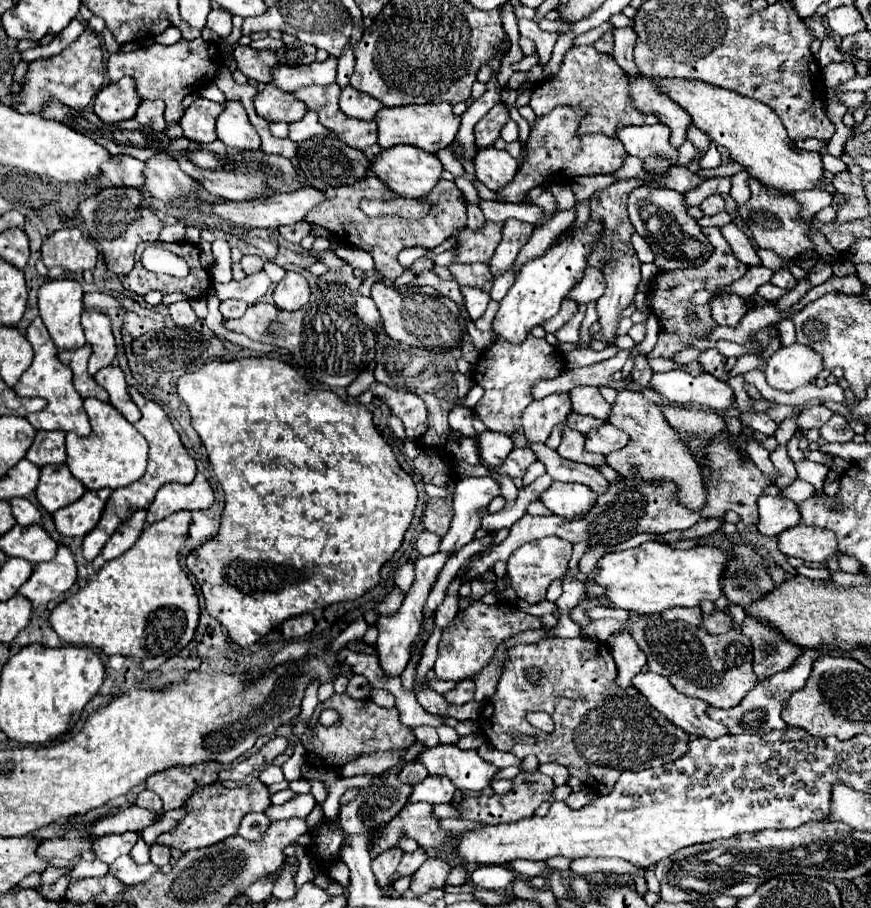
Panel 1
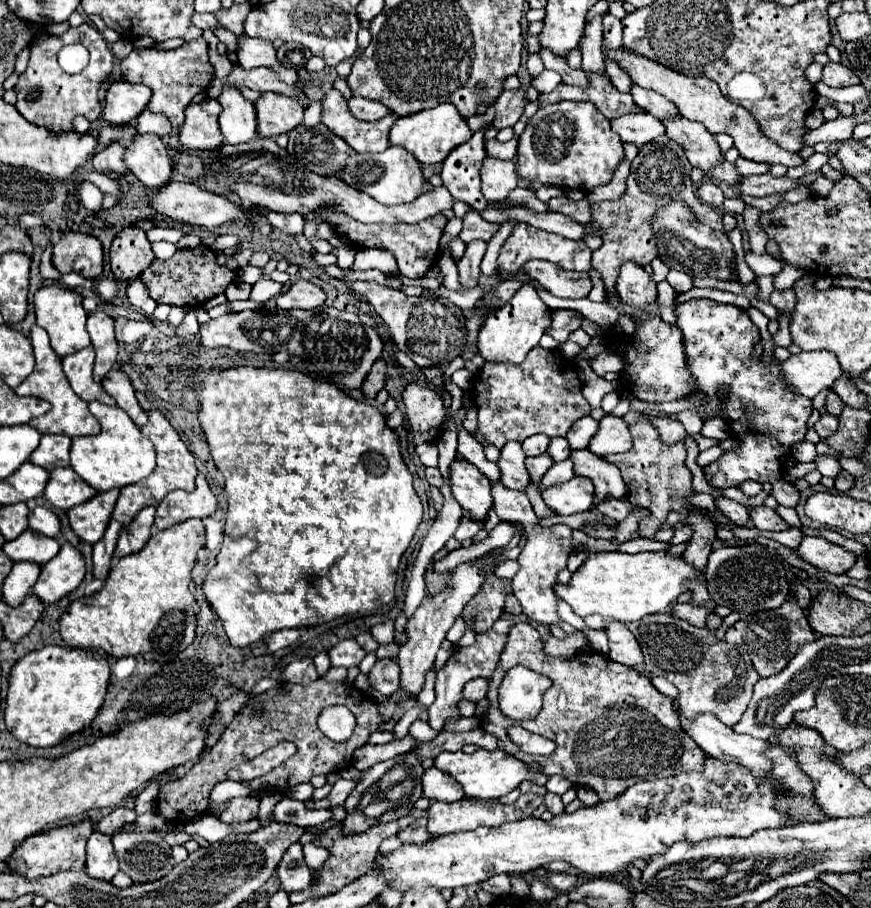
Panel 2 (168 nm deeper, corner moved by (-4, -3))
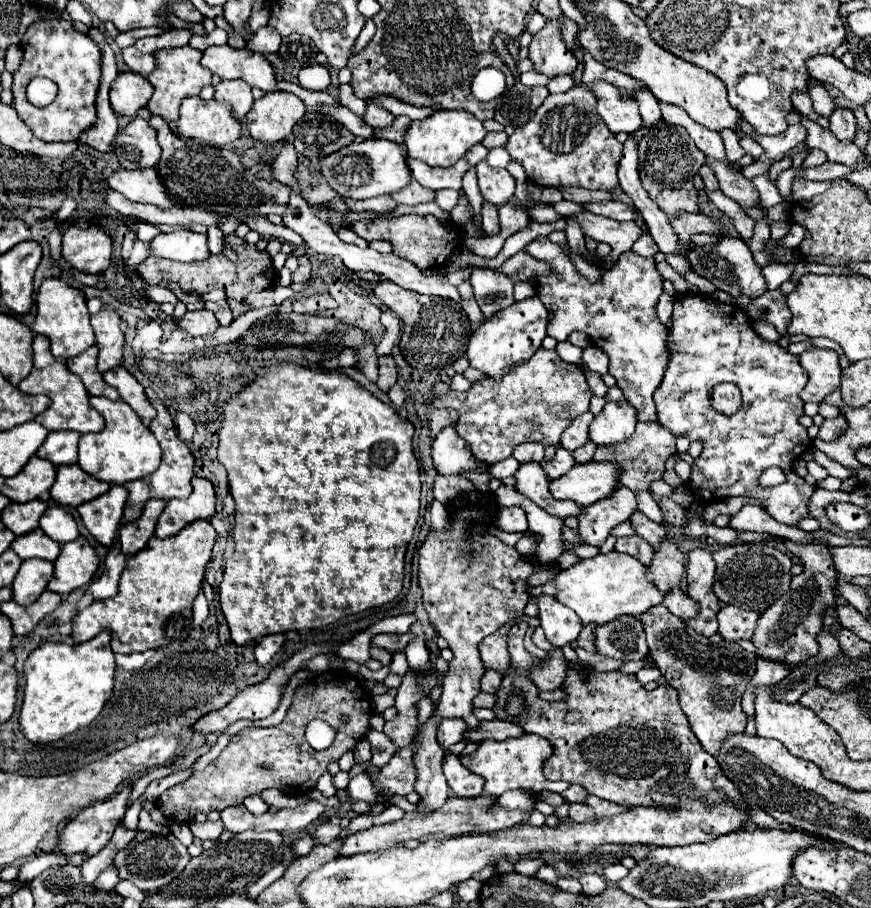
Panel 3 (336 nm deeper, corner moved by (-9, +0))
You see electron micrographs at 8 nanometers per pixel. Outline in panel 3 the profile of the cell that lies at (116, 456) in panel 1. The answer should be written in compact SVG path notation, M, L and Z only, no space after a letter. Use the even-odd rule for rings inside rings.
M91 398L91 406L105 418L105 428L101 432L83 434L79 440L79 466L91 474L97 480L109 482L109 484L125 484L131 480L139 480L149 476L151 472L155 472L161 464L161 448L157 438L151 434L151 430L141 422L141 418L129 408L129 404L125 404L123 400L109 400L109 398Z

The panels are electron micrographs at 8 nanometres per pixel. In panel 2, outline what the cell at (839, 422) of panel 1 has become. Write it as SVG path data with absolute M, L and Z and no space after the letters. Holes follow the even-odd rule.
M832 392L826 399L825 407L828 414L840 416L843 408L843 402L835 392Z

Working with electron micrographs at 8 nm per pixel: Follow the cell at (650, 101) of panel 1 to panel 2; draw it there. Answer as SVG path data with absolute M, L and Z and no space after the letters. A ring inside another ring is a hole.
M670 117L666 121L666 127L668 137L674 139L684 149L688 161L694 167L702 169L706 175L724 161L724 155L714 141L714 135L710 135L706 127L702 127L702 123L688 121L684 117Z

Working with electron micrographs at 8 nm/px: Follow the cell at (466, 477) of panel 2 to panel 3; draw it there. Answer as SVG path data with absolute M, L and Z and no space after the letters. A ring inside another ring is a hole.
M443 428L437 438L431 442L433 450L433 464L439 474L455 474L461 476L465 472L479 472L489 474L489 466L479 462L475 456L471 456L471 450L467 448L467 442L461 440L455 432L455 428Z

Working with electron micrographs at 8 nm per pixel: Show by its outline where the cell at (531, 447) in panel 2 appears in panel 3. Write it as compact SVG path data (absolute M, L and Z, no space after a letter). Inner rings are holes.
M523 442L519 444L515 450L513 450L513 458L517 458L519 462L541 462L543 460L543 444L537 444L537 442Z

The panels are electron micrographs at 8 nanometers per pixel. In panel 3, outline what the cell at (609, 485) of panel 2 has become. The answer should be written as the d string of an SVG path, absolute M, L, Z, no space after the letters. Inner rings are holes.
M619 484L609 498L583 508L579 516L579 534L587 544L601 546L609 536L611 528L619 522L625 522L635 510L635 494L627 486Z

